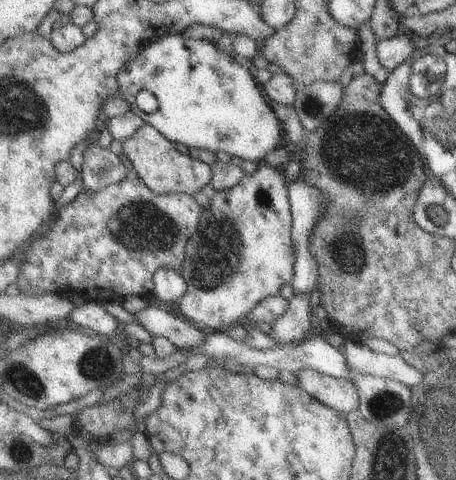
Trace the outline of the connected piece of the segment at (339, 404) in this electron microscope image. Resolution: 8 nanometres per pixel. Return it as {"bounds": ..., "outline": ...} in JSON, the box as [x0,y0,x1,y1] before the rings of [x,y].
{"bounds":[296,369,359,414],"outline":[[[304,369],[296,375],[298,386],[322,404],[345,414],[358,412],[359,392],[352,380],[336,378],[314,369]]]}

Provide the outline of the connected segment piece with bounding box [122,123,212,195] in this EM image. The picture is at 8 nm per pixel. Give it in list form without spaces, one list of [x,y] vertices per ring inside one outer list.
[[[145,123],[123,143],[123,151],[127,160],[132,162],[136,174],[154,195],[186,193],[196,194],[201,191],[212,178],[212,169],[204,161],[192,158],[188,153],[180,153],[175,144],[160,134],[156,128]]]

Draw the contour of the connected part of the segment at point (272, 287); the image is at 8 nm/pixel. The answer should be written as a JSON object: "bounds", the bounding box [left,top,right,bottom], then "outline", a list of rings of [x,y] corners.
{"bounds":[179,162,296,332],"outline":[[[260,162],[258,168],[253,173],[242,175],[242,178],[240,178],[236,186],[228,190],[216,191],[216,194],[209,200],[209,204],[209,208],[204,208],[203,210],[198,230],[189,238],[185,248],[185,258],[183,259],[180,274],[187,284],[187,289],[179,302],[179,310],[182,317],[188,318],[188,320],[194,322],[201,328],[210,330],[211,332],[225,332],[232,324],[243,323],[244,317],[246,317],[259,302],[262,302],[266,297],[278,295],[280,288],[282,288],[284,284],[291,284],[294,274],[294,262],[296,260],[294,243],[291,237],[293,218],[283,171],[276,170],[273,166],[264,162]]]}

